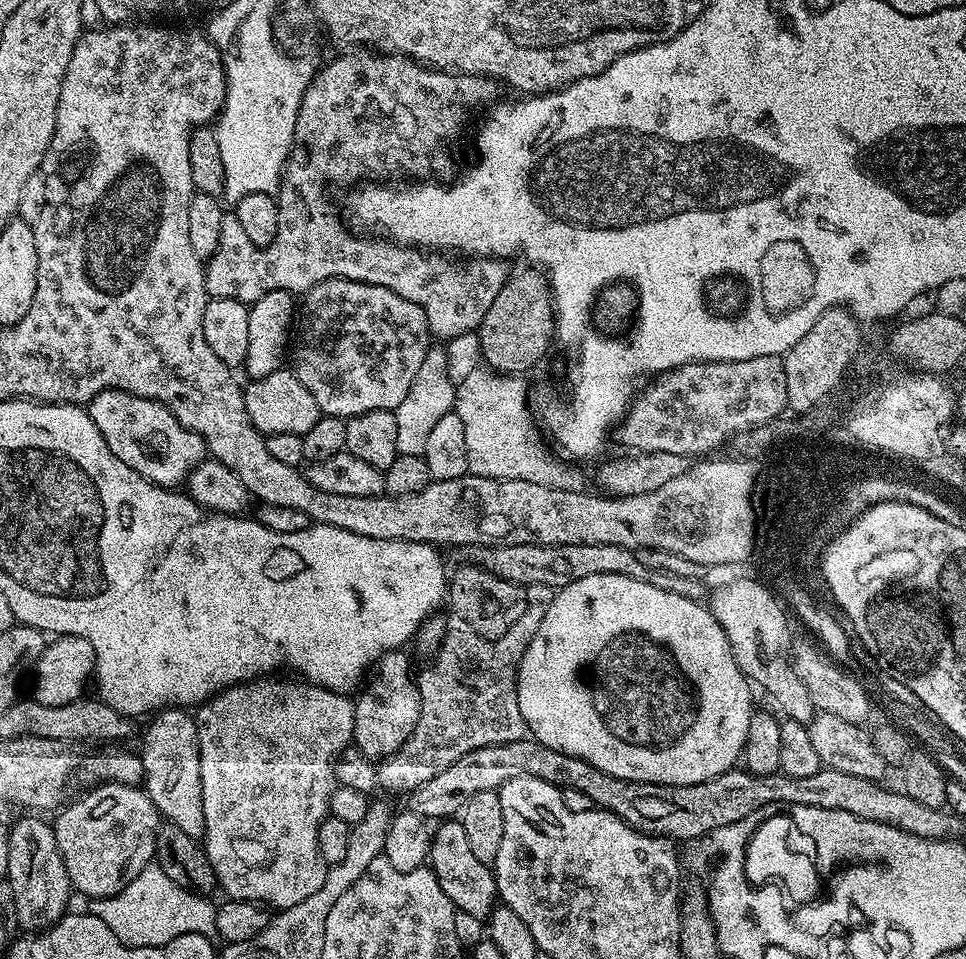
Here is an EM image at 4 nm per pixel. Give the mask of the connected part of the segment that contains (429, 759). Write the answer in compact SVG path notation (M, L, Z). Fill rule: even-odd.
M527 585L524 588L526 610L506 634L493 640L482 638L474 630L456 626L448 630L440 648L434 653L434 661L424 673L419 673L420 713L418 726L406 738L404 745L389 756L379 761L376 769L376 779L381 789L388 792L404 792L411 794L422 782L430 782L434 774L442 774L450 762L458 762L462 754L470 754L470 750L478 750L482 746L498 746L506 742L525 739L526 725L522 718L522 710L516 697L516 670L522 662L522 654L526 654L526 646L530 646L530 638L538 634L538 626L542 626L542 618L546 618L546 610L550 606L553 589L546 586Z

